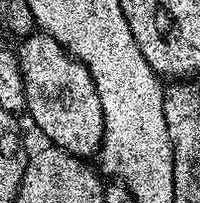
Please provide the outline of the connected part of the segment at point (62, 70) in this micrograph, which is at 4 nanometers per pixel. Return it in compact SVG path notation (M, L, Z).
M37 31L19 42L22 79L26 87L26 113L53 141L57 150L81 159L92 159L104 141L104 116L98 87L87 67L74 59L54 38Z

